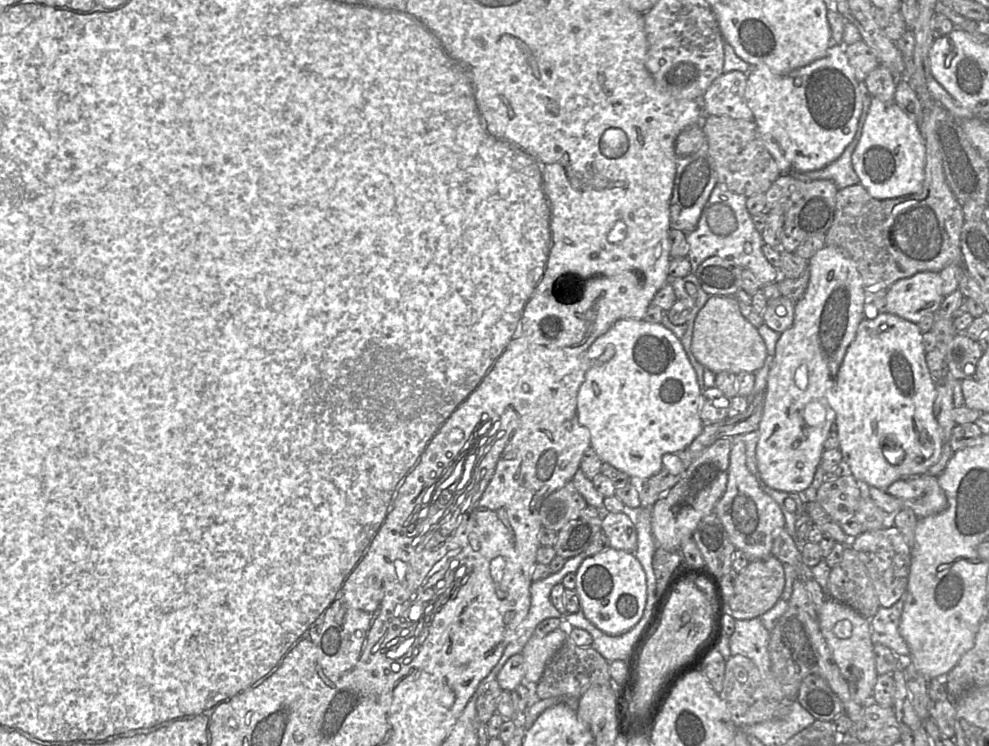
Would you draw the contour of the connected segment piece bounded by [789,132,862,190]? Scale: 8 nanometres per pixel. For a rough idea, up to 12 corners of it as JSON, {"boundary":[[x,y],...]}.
{"boundary":[[861,133],[826,167],[789,175],[801,181],[830,180],[839,190],[859,184],[852,154]]}

